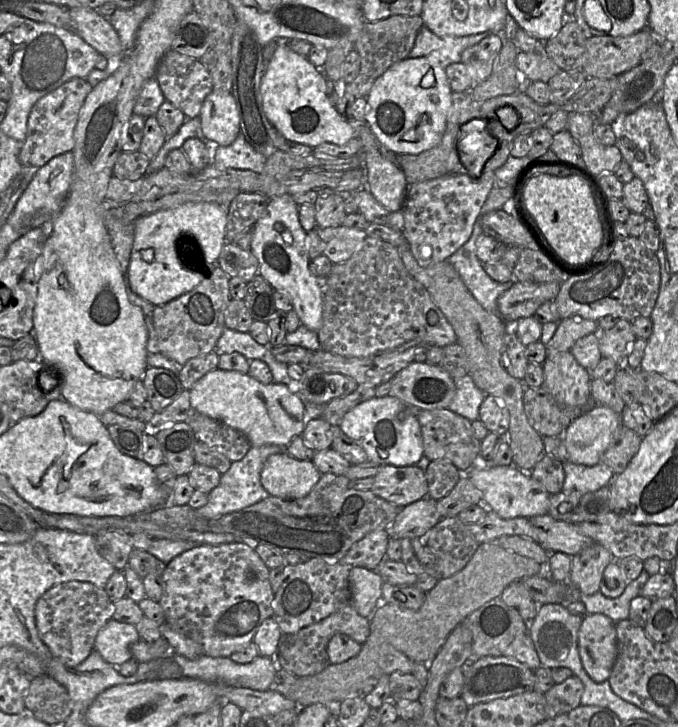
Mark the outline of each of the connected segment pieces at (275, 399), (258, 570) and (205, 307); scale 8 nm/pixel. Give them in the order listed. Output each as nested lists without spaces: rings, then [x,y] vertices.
[[[214,369],[190,389],[190,405],[195,411],[219,420],[242,433],[252,446],[286,447],[305,428],[305,401],[285,384],[262,384],[248,374]]]
[[[246,543],[201,544],[172,559],[162,573],[163,593],[159,601],[166,623],[174,630],[198,643],[210,657],[231,656],[252,642],[261,623],[273,614],[275,592],[269,582],[270,569],[253,547]]]
[[[202,262],[197,264],[197,269],[208,269],[208,275],[189,292],[164,305],[155,306],[153,311],[159,352],[181,365],[198,355],[215,351],[216,343],[225,329],[224,312],[231,300],[230,276],[224,270]]]

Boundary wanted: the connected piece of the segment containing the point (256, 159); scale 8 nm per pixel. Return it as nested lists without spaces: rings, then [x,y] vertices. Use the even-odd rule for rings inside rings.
[[[239,133],[228,146],[218,146],[212,151],[212,163],[217,168],[234,168],[261,173],[267,157],[254,150]]]

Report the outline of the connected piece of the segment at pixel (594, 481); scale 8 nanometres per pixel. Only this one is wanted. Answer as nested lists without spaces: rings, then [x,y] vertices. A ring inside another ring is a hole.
[[[565,461],[564,473],[563,493],[572,491],[594,492],[610,485],[616,476],[608,466],[601,462],[594,466],[586,466]]]

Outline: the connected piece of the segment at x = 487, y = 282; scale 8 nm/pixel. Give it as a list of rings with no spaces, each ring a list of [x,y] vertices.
[[[480,218],[474,225],[469,240],[463,244],[447,261],[455,268],[463,283],[488,312],[498,314],[499,297],[513,285],[512,282],[500,283],[493,280],[484,270],[476,254],[476,239],[481,232]]]

